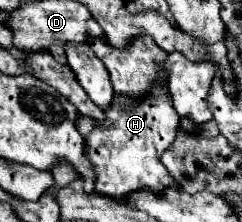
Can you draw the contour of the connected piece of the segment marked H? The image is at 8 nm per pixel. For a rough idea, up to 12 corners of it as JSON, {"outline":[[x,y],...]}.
{"outline":[[162,85],[78,117],[96,191],[180,187],[160,157],[180,115]]}

